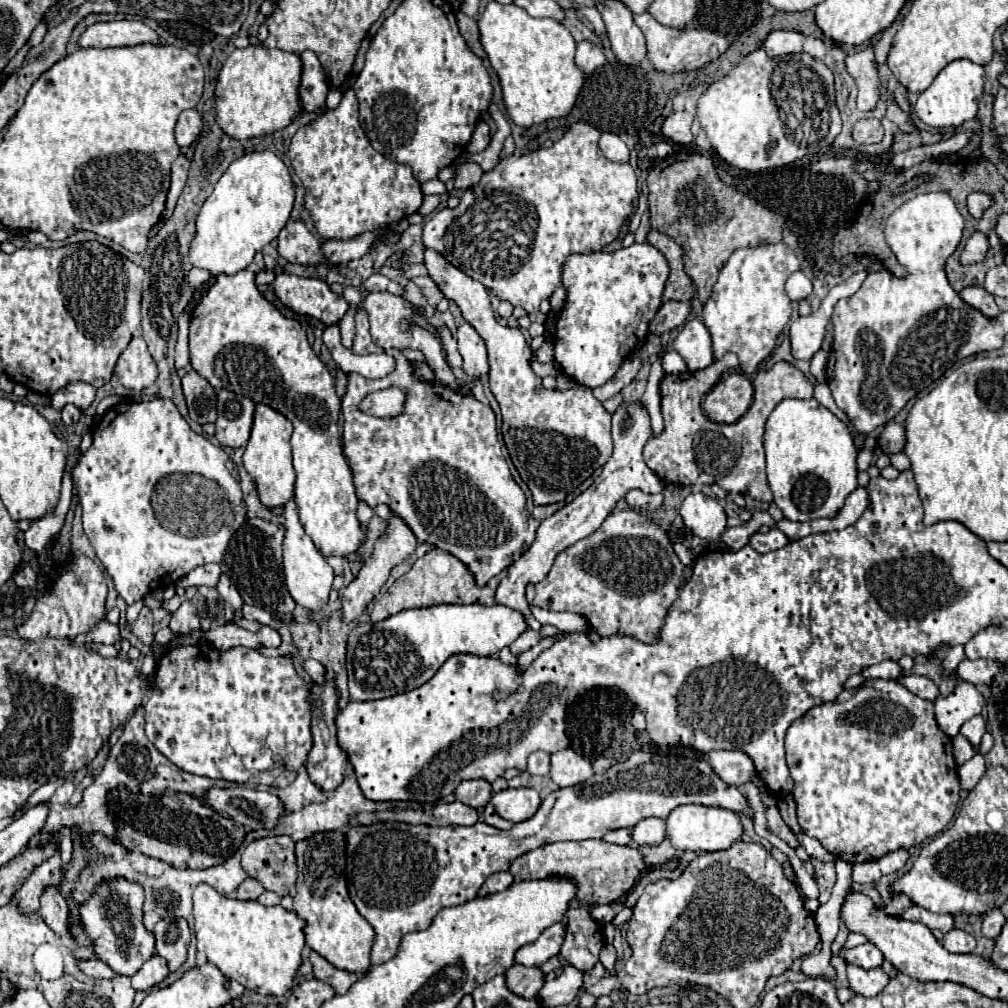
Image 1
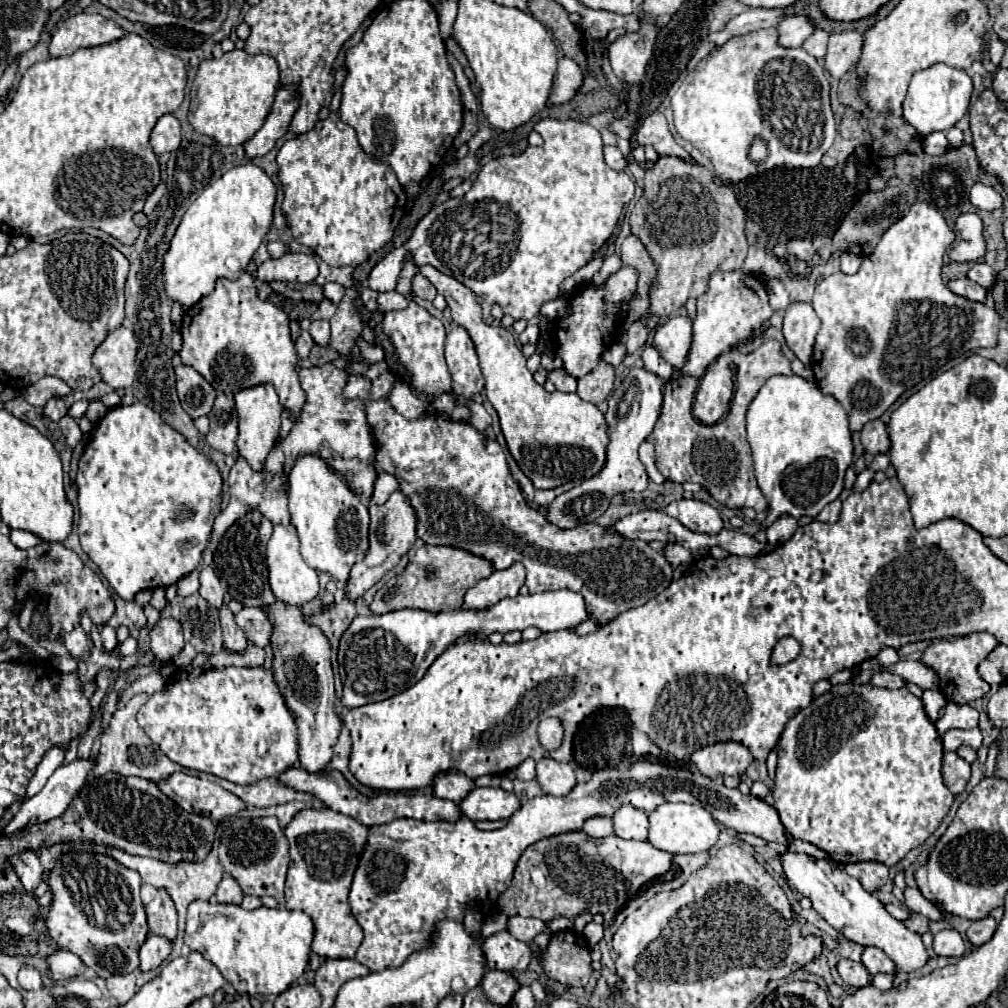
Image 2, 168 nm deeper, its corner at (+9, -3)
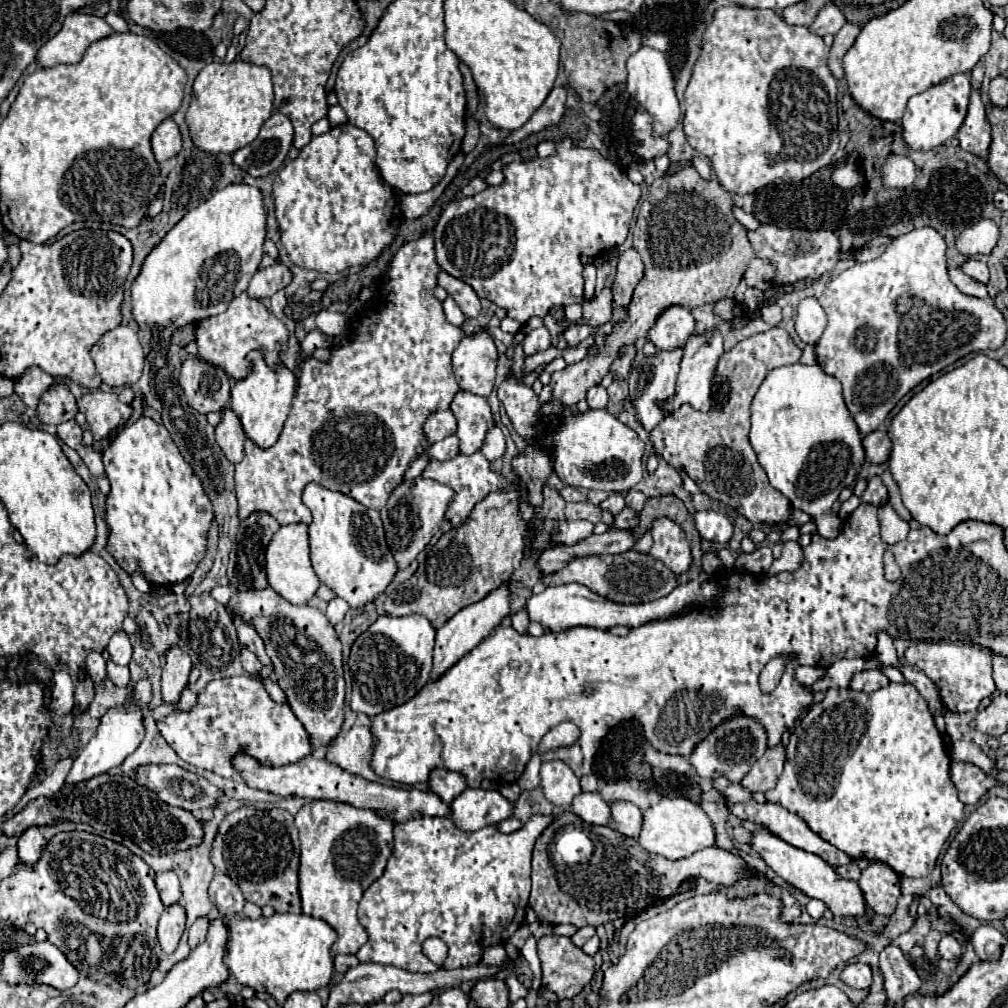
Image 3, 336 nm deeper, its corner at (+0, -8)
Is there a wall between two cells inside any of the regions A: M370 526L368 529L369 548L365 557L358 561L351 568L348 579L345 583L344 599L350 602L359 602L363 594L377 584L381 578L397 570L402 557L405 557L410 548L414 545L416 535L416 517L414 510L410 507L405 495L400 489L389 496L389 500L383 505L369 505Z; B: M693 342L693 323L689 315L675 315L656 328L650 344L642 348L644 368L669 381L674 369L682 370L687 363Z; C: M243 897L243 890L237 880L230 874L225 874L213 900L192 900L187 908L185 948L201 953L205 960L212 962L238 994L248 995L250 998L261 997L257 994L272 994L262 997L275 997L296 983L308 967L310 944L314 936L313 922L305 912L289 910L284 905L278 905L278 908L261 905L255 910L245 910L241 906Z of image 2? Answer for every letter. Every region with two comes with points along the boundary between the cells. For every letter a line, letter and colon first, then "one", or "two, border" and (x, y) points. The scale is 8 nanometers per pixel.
A: one
B: two, border (650, 342), (658, 353), (674, 368)
C: two, border (214, 899), (219, 902), (240, 905)

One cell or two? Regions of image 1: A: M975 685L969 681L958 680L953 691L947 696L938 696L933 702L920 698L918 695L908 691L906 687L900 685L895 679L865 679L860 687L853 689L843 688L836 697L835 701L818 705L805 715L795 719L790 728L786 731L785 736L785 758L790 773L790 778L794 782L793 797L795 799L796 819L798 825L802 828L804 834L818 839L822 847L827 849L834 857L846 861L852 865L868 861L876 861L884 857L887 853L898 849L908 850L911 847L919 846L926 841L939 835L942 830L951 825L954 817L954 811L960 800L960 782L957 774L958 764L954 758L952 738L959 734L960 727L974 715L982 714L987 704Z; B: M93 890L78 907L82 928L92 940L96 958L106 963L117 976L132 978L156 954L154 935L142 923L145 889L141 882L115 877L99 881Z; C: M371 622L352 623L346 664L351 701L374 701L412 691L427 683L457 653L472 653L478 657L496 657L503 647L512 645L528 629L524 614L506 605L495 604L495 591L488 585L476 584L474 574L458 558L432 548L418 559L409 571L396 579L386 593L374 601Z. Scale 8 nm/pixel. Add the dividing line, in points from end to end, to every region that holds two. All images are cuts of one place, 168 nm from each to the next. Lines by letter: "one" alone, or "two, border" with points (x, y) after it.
A: two, border (933, 702), (935, 720), (951, 738)
B: one
C: two, border (495, 604), (440, 603), (419, 606), (406, 608), (382, 620), (371, 622)

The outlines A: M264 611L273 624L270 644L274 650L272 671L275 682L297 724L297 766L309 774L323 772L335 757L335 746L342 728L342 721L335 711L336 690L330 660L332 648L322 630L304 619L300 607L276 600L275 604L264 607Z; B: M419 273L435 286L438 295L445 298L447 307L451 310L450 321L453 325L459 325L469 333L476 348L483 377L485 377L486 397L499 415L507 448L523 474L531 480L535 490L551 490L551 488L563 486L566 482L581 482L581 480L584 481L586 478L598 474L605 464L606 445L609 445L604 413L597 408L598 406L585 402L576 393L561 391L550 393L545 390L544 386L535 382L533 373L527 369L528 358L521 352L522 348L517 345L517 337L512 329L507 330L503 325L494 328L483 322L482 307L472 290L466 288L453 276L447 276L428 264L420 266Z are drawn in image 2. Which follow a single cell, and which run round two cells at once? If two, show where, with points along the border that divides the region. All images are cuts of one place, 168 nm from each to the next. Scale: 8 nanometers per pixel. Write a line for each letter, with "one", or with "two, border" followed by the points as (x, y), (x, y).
A: one
B: one

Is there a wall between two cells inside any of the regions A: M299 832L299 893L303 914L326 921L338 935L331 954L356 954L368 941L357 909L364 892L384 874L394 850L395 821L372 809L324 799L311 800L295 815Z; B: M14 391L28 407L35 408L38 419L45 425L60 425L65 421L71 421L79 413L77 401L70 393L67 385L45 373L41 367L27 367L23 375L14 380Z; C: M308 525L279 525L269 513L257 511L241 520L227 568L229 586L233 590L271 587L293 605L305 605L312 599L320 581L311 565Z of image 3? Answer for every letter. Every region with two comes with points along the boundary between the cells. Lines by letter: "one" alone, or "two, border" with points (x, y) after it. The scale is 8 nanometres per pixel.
A: one
B: two, border (55, 378), (38, 397), (36, 407)
C: two, border (280, 525), (269, 539), (264, 551), (263, 566), (268, 586)

